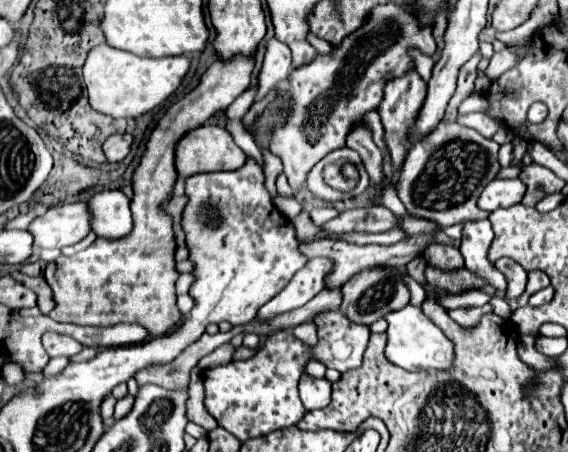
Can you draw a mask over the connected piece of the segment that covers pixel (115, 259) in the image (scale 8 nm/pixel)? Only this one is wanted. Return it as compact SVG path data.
M238 54L228 60L214 62L204 72L200 84L190 94L186 94L186 98L172 104L170 110L160 118L158 126L150 134L150 140L146 144L146 152L140 160L140 166L134 172L134 200L130 202L132 216L134 216L132 234L122 240L114 240L114 242L98 238L84 252L78 252L72 258L60 256L58 260L48 264L44 278L46 278L48 286L52 288L54 300L56 300L56 308L48 314L52 320L66 322L66 324L78 324L78 326L114 326L120 322L136 322L136 324L148 328L150 336L164 336L180 322L182 314L176 306L176 290L174 290L174 282L178 278L176 262L174 262L174 230L172 230L170 216L160 210L160 204L170 200L170 192L172 192L172 186L178 176L176 166L174 166L174 150L176 150L178 140L186 132L202 126L214 112L226 110L236 100L236 96L242 94L250 86L252 70L254 70L254 56Z

